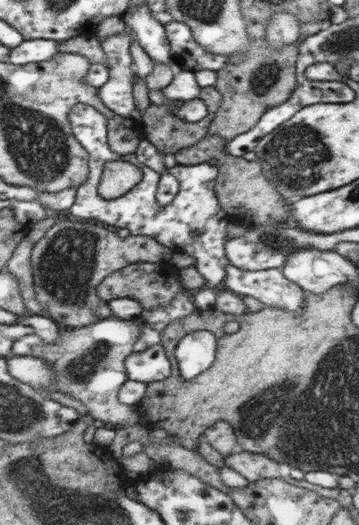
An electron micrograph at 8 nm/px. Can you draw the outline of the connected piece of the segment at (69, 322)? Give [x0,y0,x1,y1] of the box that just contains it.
[32,220,174,329]

